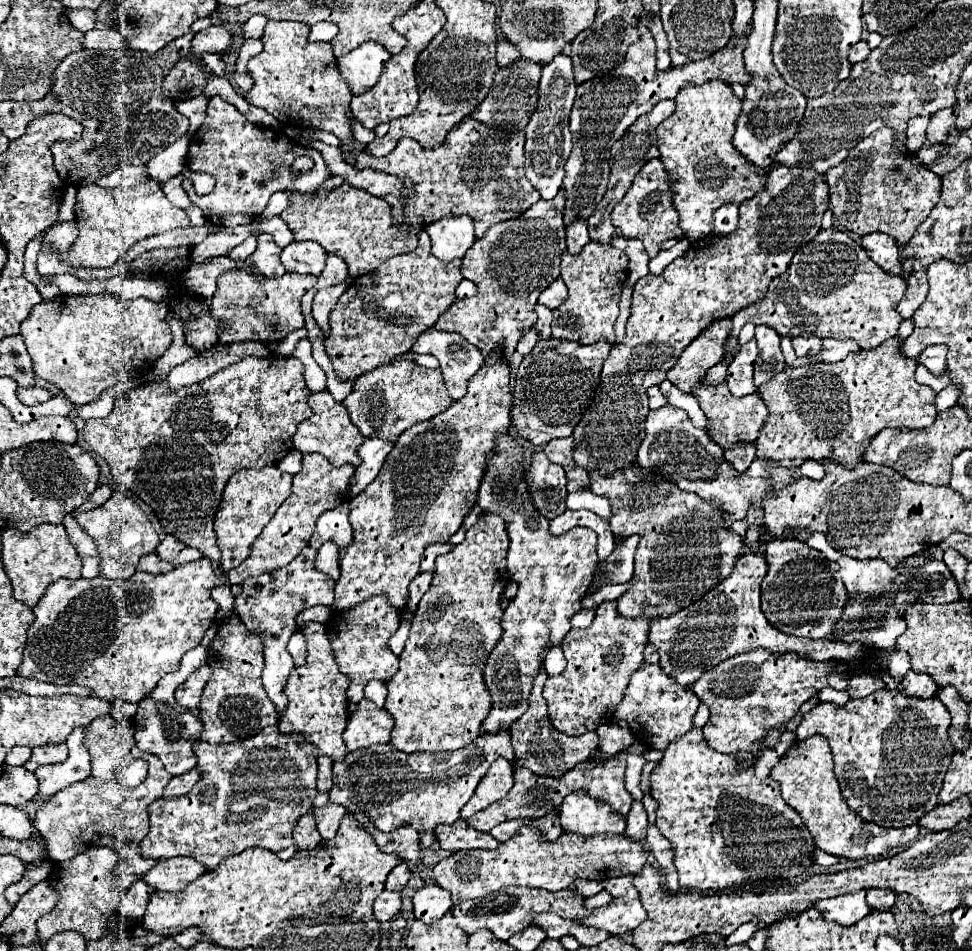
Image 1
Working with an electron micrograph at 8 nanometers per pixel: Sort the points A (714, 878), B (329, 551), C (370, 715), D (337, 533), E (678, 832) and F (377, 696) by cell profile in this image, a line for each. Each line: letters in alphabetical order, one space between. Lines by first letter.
A E
B
C
D
F

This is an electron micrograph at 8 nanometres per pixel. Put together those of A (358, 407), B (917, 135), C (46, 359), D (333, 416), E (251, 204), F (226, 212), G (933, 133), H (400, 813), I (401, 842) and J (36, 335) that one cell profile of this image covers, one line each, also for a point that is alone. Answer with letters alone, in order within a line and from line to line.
A
B
C J
D
E F
G
H
I

